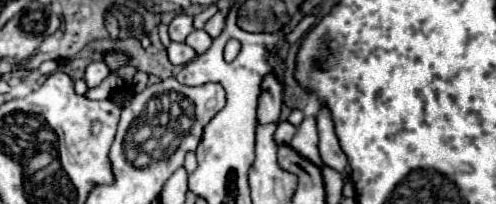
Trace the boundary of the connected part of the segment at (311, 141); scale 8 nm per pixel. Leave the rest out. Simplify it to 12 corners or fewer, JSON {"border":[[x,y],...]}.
{"border":[[305,117],[289,143],[321,167],[315,117]]}

